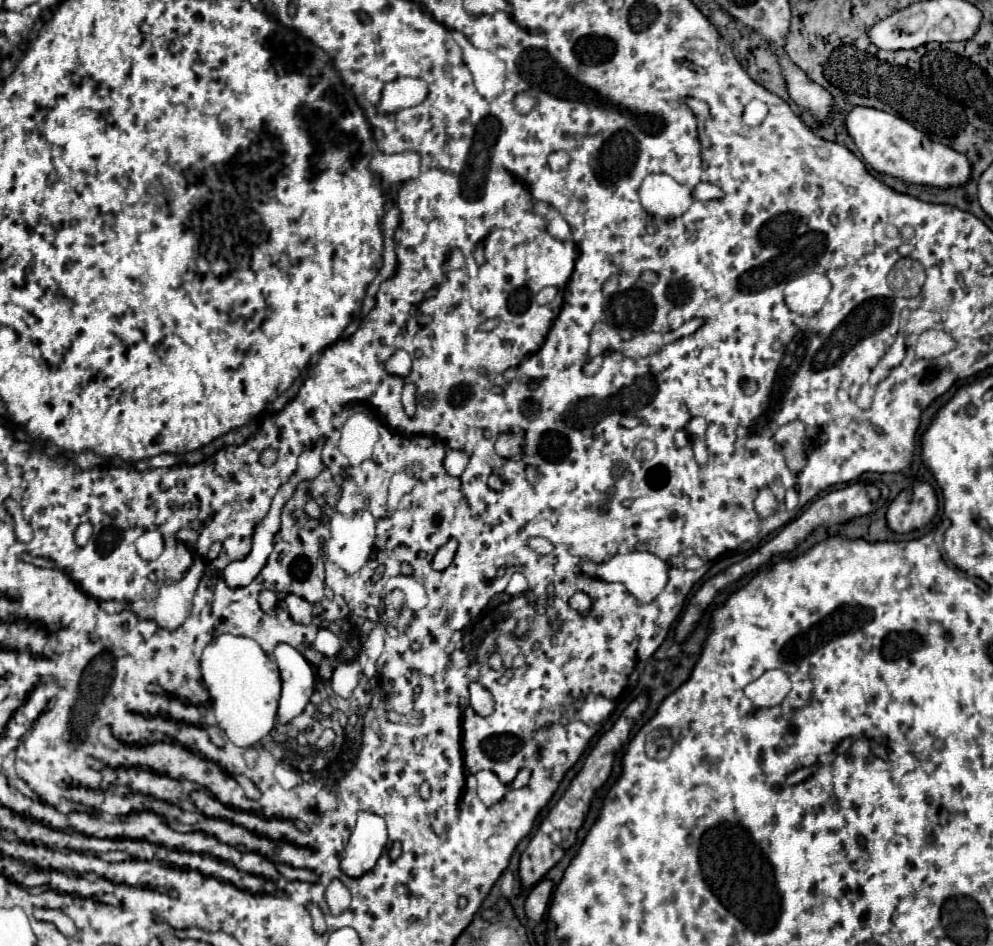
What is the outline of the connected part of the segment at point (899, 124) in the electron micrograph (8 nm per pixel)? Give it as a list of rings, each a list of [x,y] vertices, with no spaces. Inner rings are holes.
[[[853,106],[845,114],[845,128],[863,154],[863,160],[877,172],[891,174],[909,184],[927,184],[937,188],[961,186],[969,178],[969,164],[963,154],[939,142],[931,142],[921,130],[895,114],[867,106]]]

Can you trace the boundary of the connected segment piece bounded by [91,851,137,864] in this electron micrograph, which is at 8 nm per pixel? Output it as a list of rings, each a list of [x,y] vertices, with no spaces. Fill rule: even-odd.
[[[110,851],[107,853],[91,854],[91,856],[97,856],[97,858],[105,860],[105,862],[111,862],[111,864],[119,864],[119,862],[129,862],[129,860],[137,860],[137,858],[129,856],[127,852],[121,851]]]

